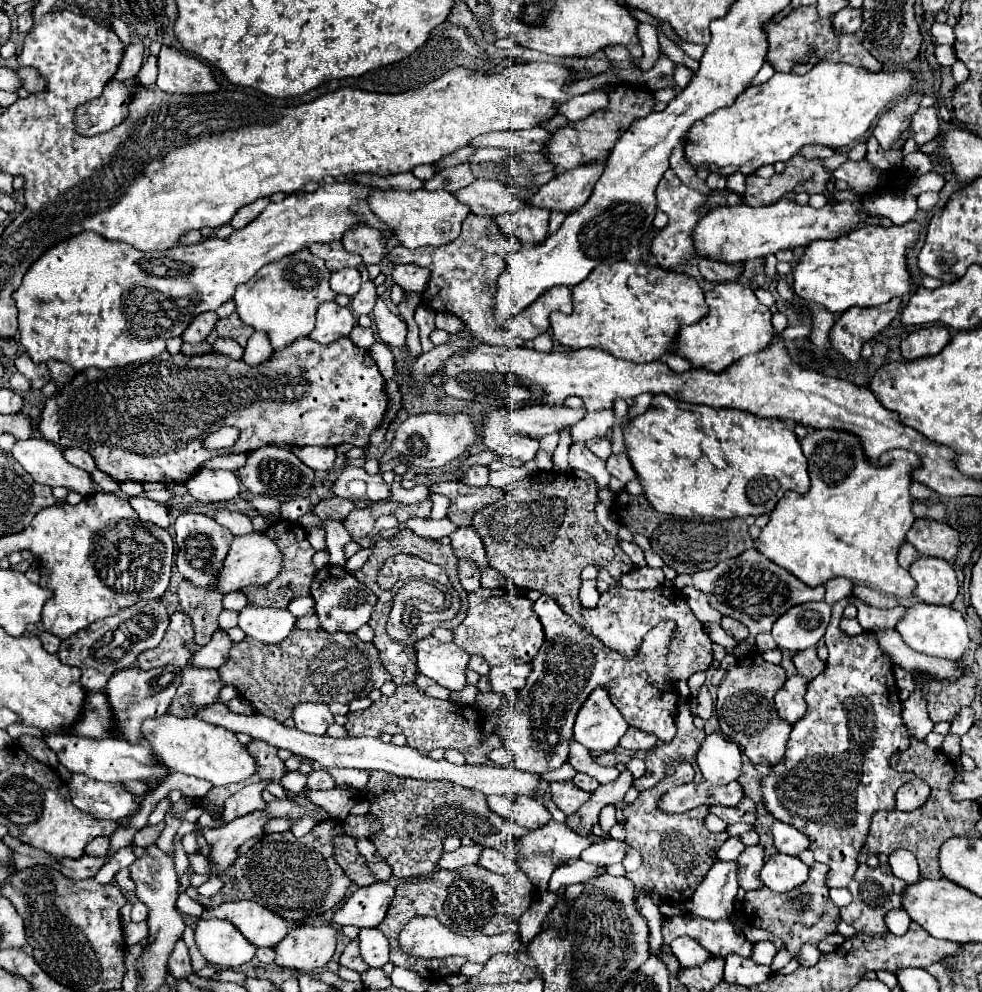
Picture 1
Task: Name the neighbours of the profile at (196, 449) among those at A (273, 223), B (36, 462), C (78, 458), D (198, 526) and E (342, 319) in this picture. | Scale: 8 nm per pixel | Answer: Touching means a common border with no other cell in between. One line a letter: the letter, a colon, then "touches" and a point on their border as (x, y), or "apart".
A: touches (121, 366)
B: touches (53, 442)
C: touches (85, 450)
D: apart
E: touches (326, 344)

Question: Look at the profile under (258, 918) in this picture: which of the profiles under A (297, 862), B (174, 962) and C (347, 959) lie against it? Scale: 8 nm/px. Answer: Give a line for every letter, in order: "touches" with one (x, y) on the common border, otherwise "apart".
A: touches (259, 904)
B: apart
C: apart

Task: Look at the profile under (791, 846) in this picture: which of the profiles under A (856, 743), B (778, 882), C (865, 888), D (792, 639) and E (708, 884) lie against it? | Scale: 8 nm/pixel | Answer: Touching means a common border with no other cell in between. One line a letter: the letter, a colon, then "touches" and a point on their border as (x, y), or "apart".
A: touches (797, 830)
B: touches (787, 854)
C: apart
D: apart
E: apart

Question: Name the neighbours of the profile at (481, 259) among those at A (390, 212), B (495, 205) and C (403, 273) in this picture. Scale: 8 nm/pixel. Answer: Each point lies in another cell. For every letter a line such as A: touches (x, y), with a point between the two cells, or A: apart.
A: touches (441, 245)
B: touches (482, 214)
C: touches (419, 266)

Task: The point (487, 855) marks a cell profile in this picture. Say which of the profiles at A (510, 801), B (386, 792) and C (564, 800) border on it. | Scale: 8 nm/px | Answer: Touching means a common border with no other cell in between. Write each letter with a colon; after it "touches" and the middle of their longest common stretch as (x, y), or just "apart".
A: apart
B: touches (491, 847)
C: apart

